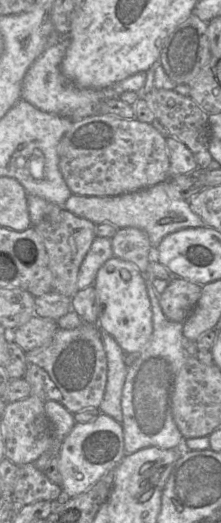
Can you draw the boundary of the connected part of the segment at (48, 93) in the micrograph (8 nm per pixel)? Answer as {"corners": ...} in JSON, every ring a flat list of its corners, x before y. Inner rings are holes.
{"corners":[[67,38,56,45,48,46,34,61,25,74,21,100,27,101,43,112,56,114,76,121,99,112,99,105,109,99,119,98,125,91,140,92,146,81,146,72,138,72,102,89,81,88,66,78,61,64,67,49]]}

